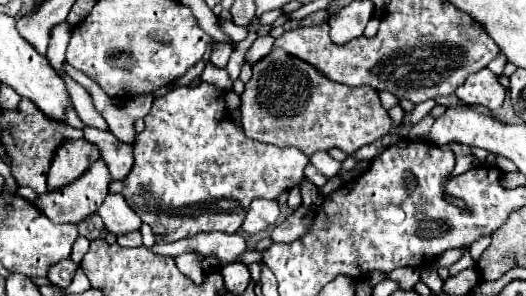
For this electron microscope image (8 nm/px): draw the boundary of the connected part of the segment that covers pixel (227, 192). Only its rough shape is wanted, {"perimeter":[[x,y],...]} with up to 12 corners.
{"perimeter":[[210,83],[154,97],[110,191],[156,243],[236,233],[308,157]]}

